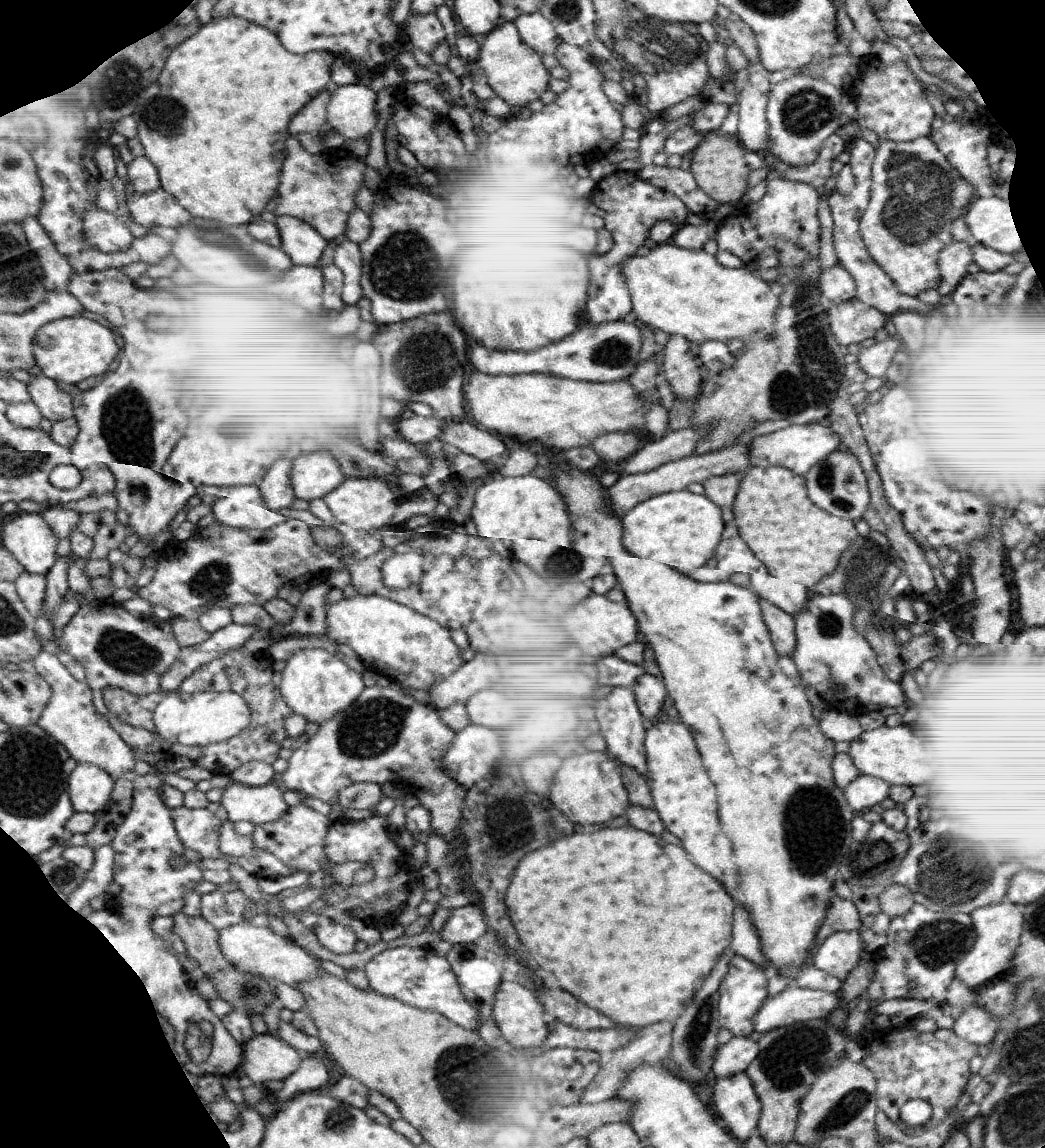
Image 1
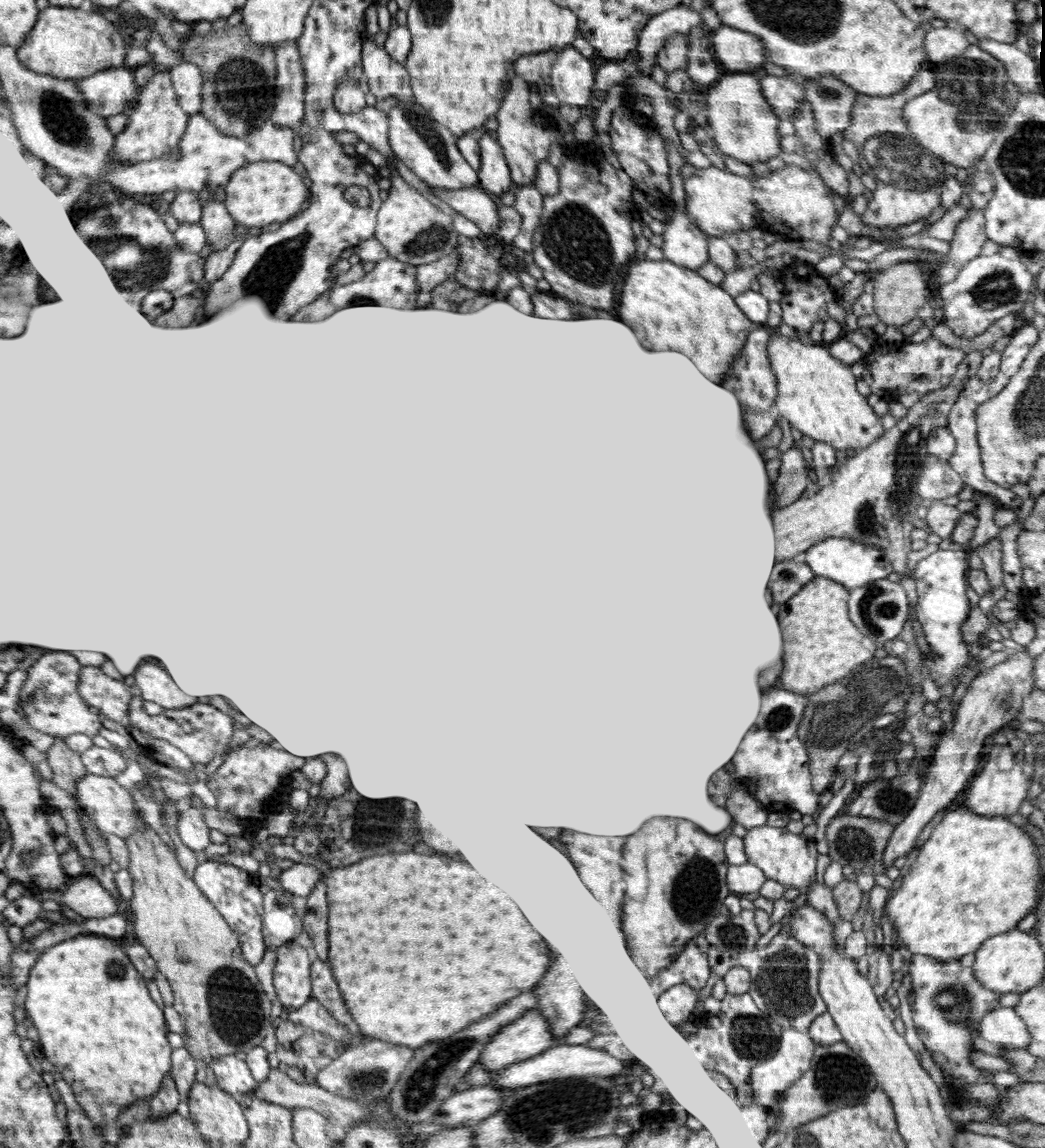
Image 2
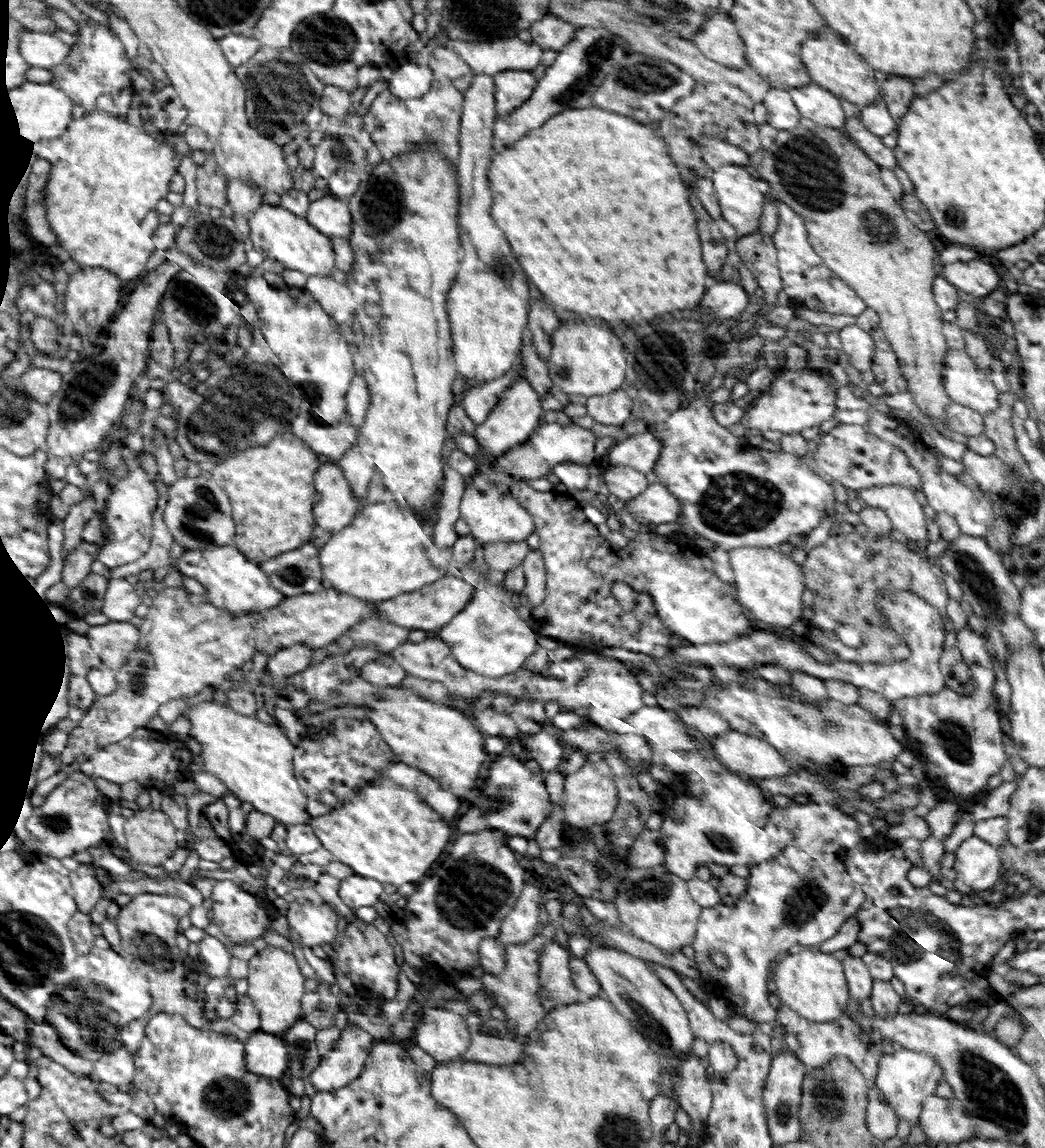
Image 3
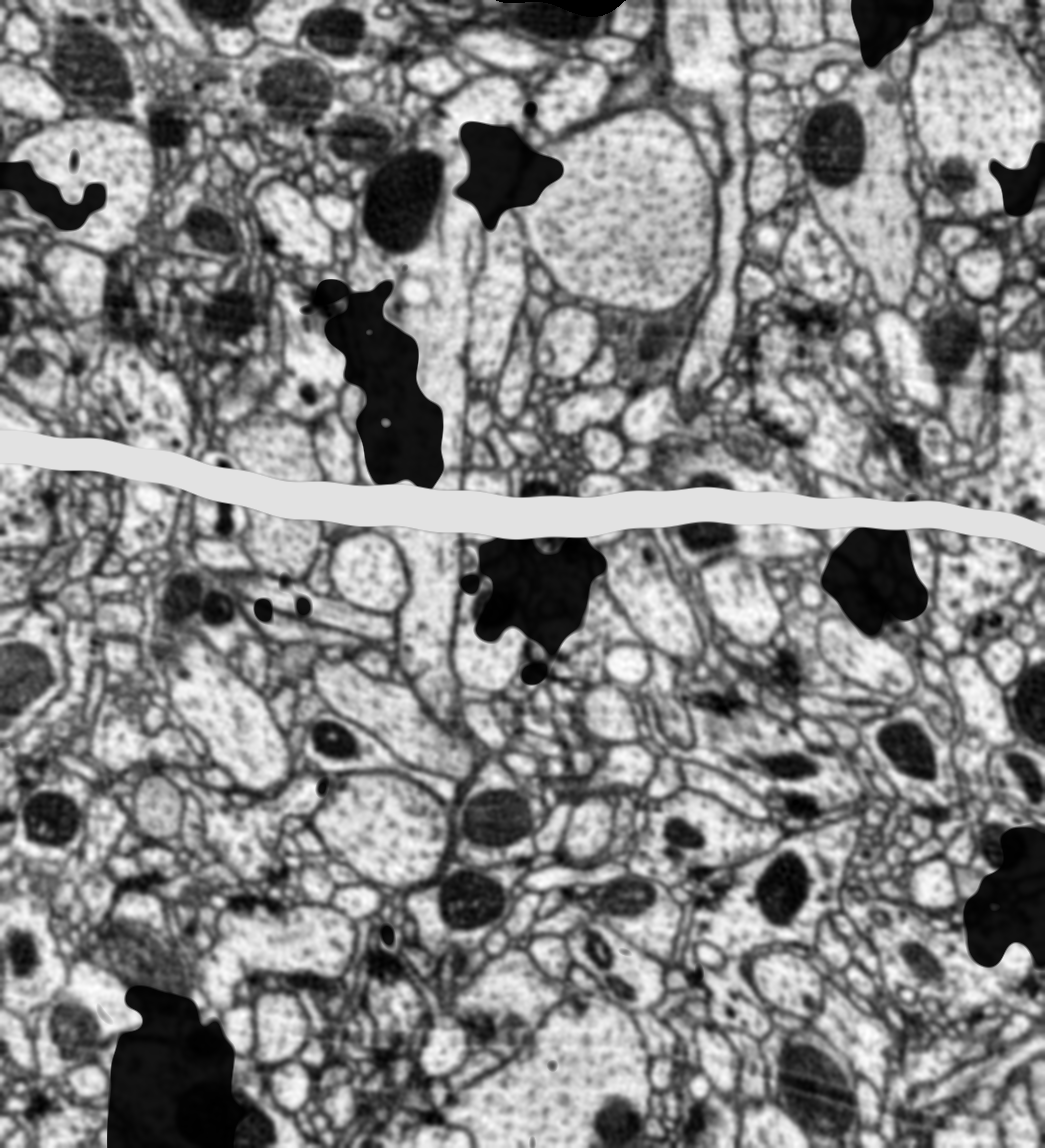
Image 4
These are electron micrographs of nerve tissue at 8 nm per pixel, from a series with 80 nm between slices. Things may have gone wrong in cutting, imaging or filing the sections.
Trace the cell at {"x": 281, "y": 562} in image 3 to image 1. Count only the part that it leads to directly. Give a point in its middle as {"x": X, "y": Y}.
{"x": 720, "y": 489}

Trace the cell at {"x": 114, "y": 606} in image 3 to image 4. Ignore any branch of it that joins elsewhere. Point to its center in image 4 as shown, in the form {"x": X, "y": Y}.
{"x": 101, "y": 586}

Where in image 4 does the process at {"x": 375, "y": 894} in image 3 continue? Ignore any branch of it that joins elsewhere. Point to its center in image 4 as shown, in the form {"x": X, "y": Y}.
{"x": 361, "y": 901}

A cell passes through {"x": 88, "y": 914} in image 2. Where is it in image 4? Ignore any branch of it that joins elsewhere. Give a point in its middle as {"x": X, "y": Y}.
{"x": 980, "y": 273}

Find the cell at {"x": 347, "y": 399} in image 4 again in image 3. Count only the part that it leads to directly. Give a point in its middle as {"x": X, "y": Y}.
{"x": 360, "y": 463}

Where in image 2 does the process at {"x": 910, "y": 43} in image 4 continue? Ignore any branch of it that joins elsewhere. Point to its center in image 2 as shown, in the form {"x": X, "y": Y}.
{"x": 183, "y": 1069}

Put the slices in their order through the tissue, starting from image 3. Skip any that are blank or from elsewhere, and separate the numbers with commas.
3, 2, 1, 4

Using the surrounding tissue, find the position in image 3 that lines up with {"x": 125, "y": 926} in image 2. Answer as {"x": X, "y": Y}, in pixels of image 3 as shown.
{"x": 942, "y": 253}

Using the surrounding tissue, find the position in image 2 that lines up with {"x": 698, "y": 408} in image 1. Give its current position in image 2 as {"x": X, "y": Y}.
{"x": 793, "y": 504}

